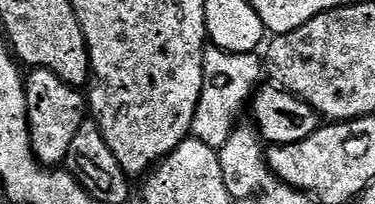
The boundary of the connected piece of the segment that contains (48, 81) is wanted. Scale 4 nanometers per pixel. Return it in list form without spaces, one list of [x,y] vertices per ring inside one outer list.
[[[33,69],[26,78],[28,92],[28,127],[32,131],[32,153],[45,168],[56,168],[67,163],[74,140],[85,129],[84,113],[88,106],[77,87],[64,82],[53,70]]]

